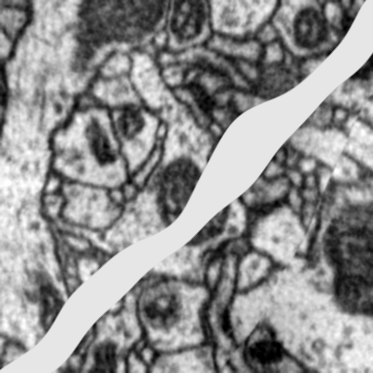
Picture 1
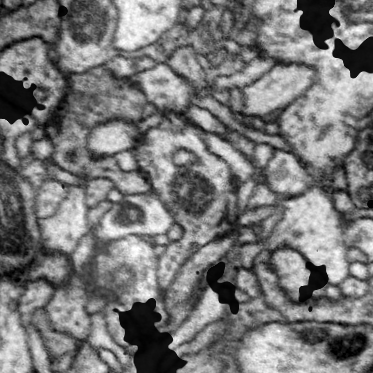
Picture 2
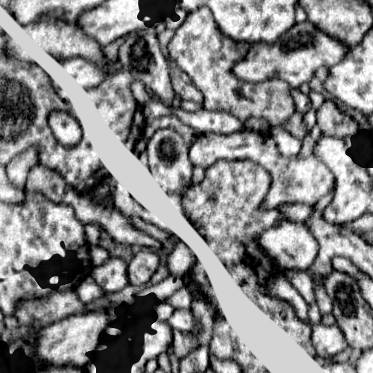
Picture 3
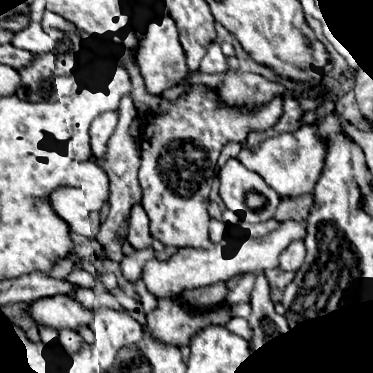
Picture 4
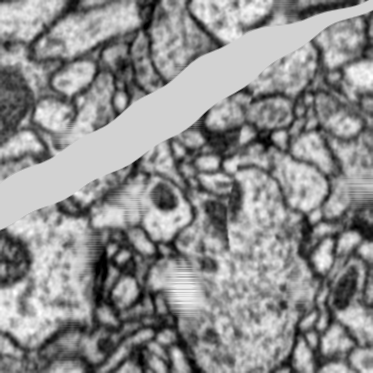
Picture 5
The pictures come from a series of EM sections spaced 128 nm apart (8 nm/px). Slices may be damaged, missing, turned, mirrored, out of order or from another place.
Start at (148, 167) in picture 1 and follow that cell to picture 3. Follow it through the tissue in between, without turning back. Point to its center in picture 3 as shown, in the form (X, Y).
(199, 48)

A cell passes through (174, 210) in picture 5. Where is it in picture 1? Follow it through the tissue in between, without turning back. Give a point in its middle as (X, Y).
(138, 130)

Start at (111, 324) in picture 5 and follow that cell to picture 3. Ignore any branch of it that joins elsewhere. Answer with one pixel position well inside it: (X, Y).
(89, 293)

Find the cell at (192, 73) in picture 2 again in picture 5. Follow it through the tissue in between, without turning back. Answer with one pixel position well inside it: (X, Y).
(332, 116)

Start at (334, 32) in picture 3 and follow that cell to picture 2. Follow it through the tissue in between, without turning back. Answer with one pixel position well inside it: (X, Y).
(42, 19)

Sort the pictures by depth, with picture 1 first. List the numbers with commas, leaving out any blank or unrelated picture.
1, 4, 2, 3, 5

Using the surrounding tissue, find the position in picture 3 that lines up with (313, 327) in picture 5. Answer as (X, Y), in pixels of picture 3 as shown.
(318, 318)

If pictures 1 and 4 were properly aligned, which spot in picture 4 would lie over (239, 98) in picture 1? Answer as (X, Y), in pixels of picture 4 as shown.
(161, 280)

